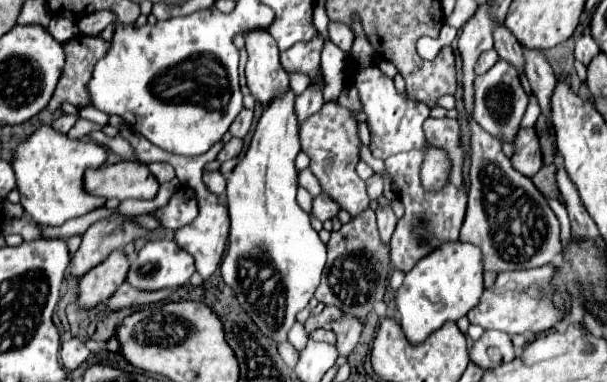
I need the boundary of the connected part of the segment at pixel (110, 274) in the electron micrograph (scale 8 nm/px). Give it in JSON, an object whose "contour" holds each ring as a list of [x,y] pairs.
{"contour":[[[113,251],[103,263],[87,271],[79,279],[79,305],[95,307],[105,303],[111,293],[125,281],[129,271],[129,257],[123,251]]]}

